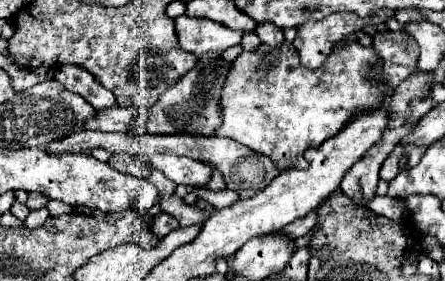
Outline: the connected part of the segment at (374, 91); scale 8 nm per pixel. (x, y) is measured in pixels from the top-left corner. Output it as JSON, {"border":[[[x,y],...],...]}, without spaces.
{"border":[[[286,41],[280,47],[262,43],[256,51],[242,51],[234,65],[230,65],[222,87],[222,125],[214,135],[230,137],[252,151],[270,157],[280,171],[290,167],[306,169],[308,163],[302,157],[306,149],[322,145],[358,111],[382,105],[388,89],[370,81],[378,77],[380,65],[374,51],[356,41],[336,45],[326,63],[318,69],[304,67],[294,45]]]}

